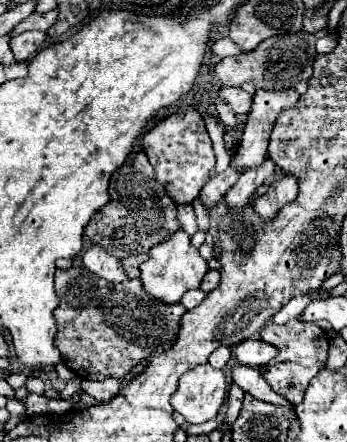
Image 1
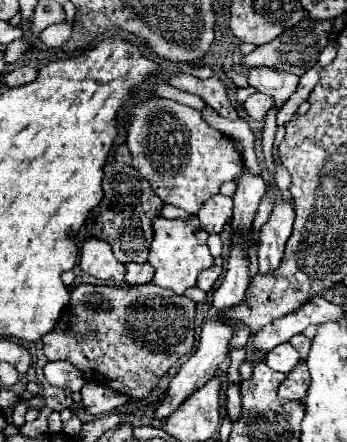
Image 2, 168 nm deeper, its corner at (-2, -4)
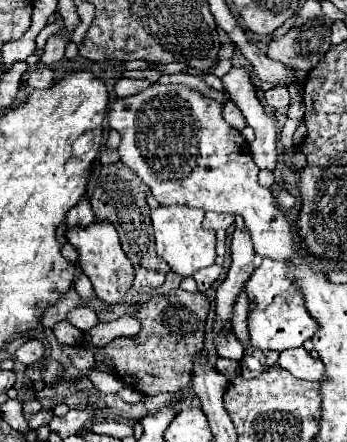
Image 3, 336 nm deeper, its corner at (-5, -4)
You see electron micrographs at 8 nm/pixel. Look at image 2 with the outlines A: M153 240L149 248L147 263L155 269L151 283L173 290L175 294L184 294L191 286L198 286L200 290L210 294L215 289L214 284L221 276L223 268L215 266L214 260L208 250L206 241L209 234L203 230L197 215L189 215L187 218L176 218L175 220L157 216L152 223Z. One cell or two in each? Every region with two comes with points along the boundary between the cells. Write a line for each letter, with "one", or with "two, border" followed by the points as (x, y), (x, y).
A: two, border (213, 265), (206, 267), (197, 276), (195, 285)

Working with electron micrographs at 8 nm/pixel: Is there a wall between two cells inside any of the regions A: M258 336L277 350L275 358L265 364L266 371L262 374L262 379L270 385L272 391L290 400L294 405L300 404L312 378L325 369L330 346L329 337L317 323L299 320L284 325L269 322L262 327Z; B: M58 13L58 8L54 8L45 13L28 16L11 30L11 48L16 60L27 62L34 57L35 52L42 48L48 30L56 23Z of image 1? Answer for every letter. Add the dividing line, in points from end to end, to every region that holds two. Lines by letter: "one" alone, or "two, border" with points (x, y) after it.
A: one
B: two, border (46, 33), (40, 30), (27, 30), (21, 31), (13, 37)

